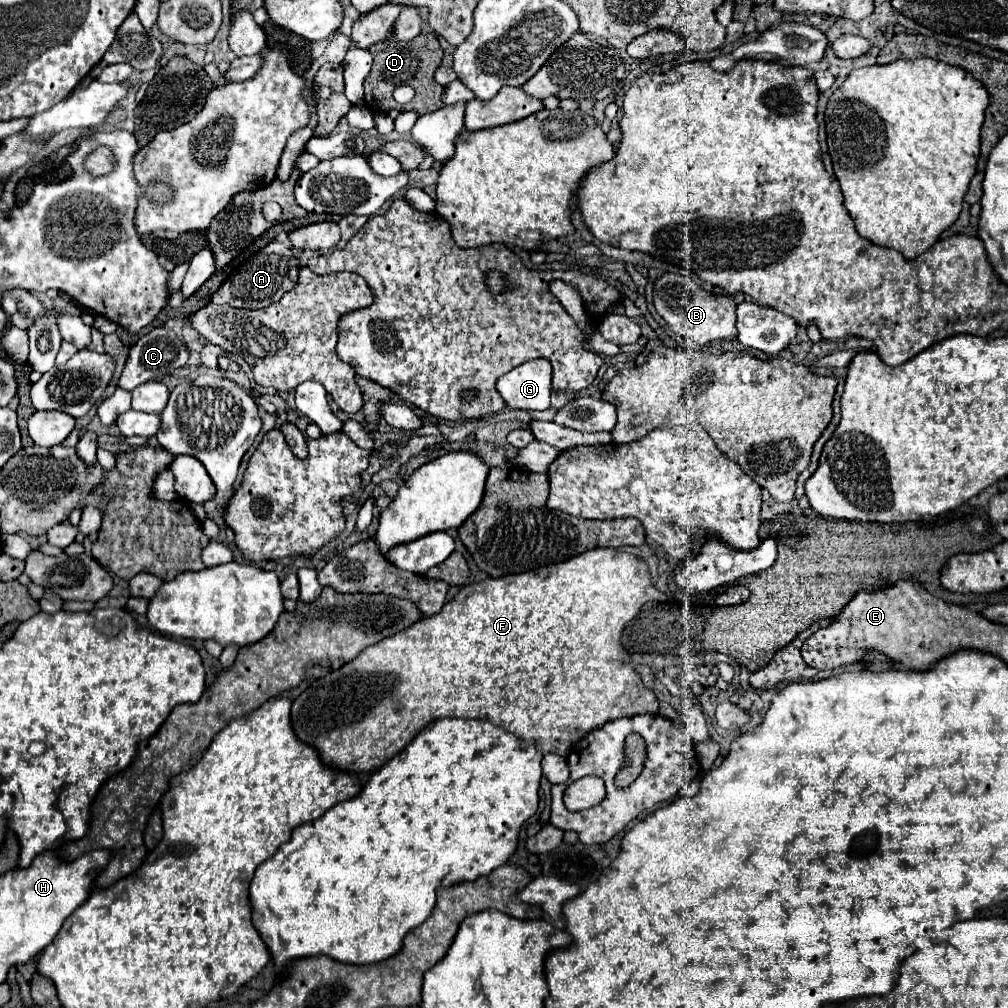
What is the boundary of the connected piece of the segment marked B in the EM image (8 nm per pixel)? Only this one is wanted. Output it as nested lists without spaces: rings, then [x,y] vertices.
[[[664,274],[654,284],[654,308],[668,322],[668,326],[692,340],[698,346],[708,346],[712,340],[736,338],[736,302],[726,294],[712,294],[700,288],[694,280],[682,274]]]

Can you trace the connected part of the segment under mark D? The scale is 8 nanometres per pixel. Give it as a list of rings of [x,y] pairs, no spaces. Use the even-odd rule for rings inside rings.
[[[422,32],[410,42],[384,40],[384,42],[370,46],[370,52],[374,56],[374,64],[372,64],[372,70],[370,70],[370,74],[366,76],[366,82],[364,82],[364,92],[366,92],[364,102],[366,102],[366,108],[370,112],[388,112],[388,110],[396,108],[400,112],[402,110],[416,110],[422,116],[422,114],[432,114],[432,112],[446,106],[446,104],[442,104],[444,86],[434,80],[434,72],[438,70],[438,66],[442,64],[442,58],[444,58],[444,52],[442,52],[438,38],[434,34]],[[402,84],[408,84],[416,90],[416,98],[414,98],[416,102],[398,104],[392,98],[394,88],[402,86]],[[412,104],[416,104],[416,106],[412,106]]]

